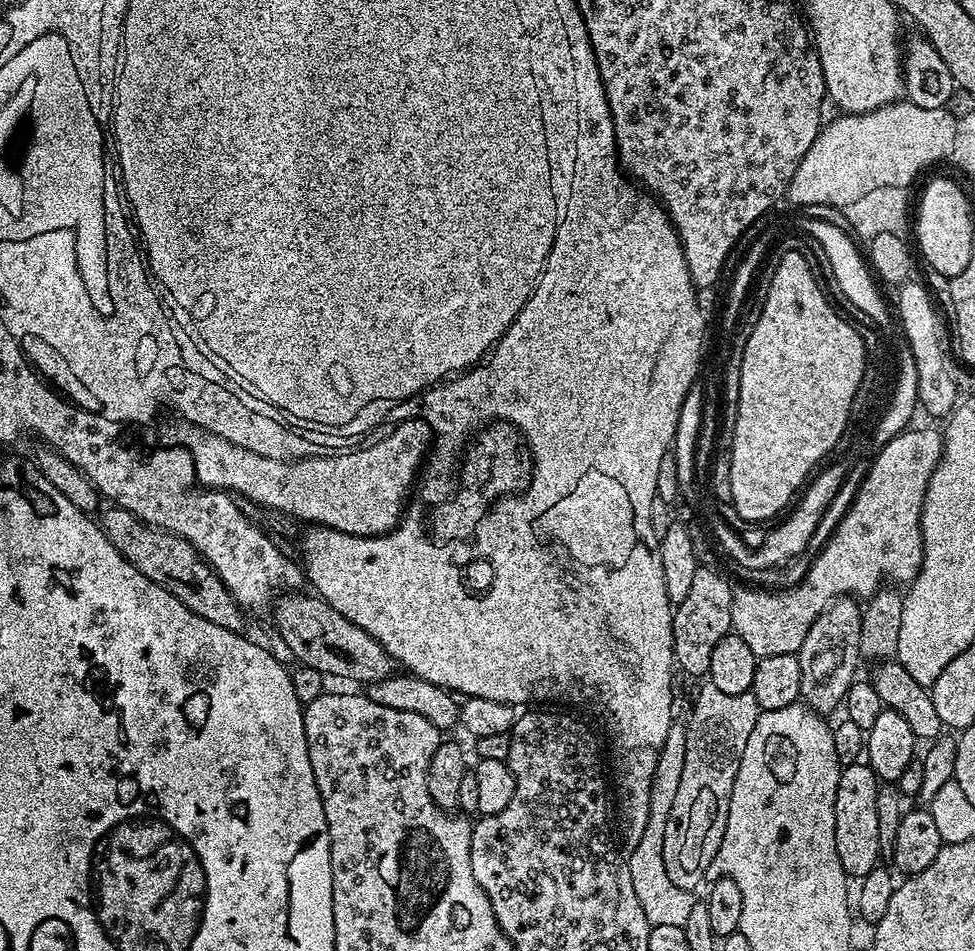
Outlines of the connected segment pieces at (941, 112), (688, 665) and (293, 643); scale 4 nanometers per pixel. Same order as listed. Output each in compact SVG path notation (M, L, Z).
M897 102L876 112L837 115L837 120L829 124L827 121L821 127L814 146L810 146L797 170L800 176L820 176L820 180L804 180L804 196L812 196L812 204L846 209L858 202L858 198L866 198L866 194L877 192L880 188L899 190L906 187L919 174L920 168L950 156L957 117L951 116L948 111L947 107L926 110L914 103Z
M702 566L694 574L694 583L690 585L690 590L686 593L686 598L675 605L672 614L672 655L675 663L684 672L689 672L692 676L707 677L710 666L710 654L714 654L714 646L722 642L722 638L732 632L732 619L730 618L730 606L732 605L733 585L728 585L728 580L720 572L708 566Z
M284 594L275 601L276 624L274 628L288 645L291 655L301 665L313 667L325 677L341 676L344 680L357 680L367 686L386 679L394 672L392 656L362 626L354 626L334 606L315 594Z

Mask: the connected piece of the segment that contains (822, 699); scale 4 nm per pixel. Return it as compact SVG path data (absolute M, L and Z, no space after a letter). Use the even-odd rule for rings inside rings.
M839 596L828 609L814 620L805 641L796 655L801 667L800 697L812 711L830 716L841 707L844 696L851 684L855 683L856 668L860 663L858 652L859 619L861 617L859 601L853 597Z

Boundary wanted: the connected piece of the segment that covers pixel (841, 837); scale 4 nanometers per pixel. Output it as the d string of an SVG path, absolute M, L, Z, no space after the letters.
M866 762L843 765L834 798L834 838L838 860L849 877L862 878L879 865L877 797L881 785L876 771Z

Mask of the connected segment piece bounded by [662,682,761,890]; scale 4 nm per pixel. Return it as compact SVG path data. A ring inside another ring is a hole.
M711 682L696 696L692 713L684 728L686 734L686 760L682 762L682 779L678 782L678 794L674 794L674 806L670 806L670 818L666 818L666 838L662 842L662 858L666 862L666 874L674 886L696 890L704 880L704 875L715 865L716 855L722 846L722 838L728 821L730 797L738 766L742 762L742 750L750 739L750 730L758 722L761 711L752 691L742 694L726 694Z

